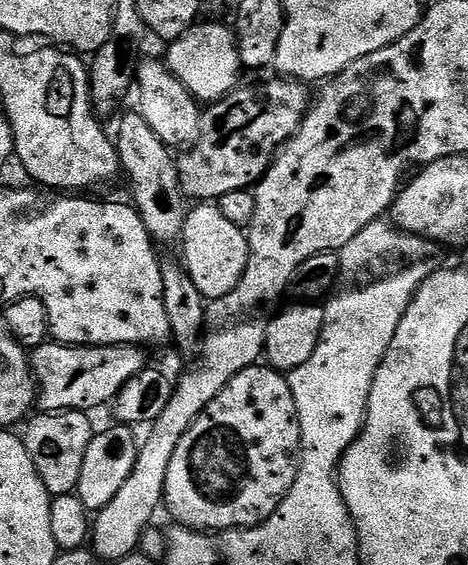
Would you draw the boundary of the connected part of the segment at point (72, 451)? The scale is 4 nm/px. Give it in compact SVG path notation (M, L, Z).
M79 409L58 413L41 412L39 416L33 416L27 422L28 430L22 433L26 451L30 451L30 459L34 459L34 467L48 493L53 497L75 494L78 475L82 475L82 459L86 459L86 447L90 447L94 436L92 421L88 418L91 416Z

